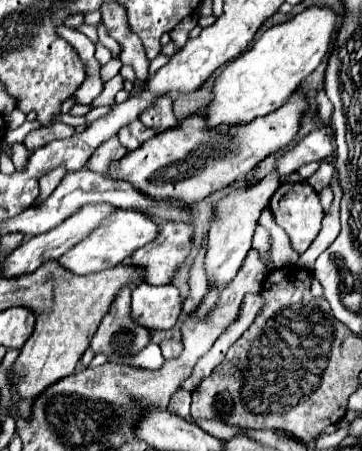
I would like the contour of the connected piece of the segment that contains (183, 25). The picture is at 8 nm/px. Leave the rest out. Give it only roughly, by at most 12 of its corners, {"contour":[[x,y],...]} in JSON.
{"contour":[[189,16],[169,33],[182,49],[188,34],[198,25],[198,16]]}

